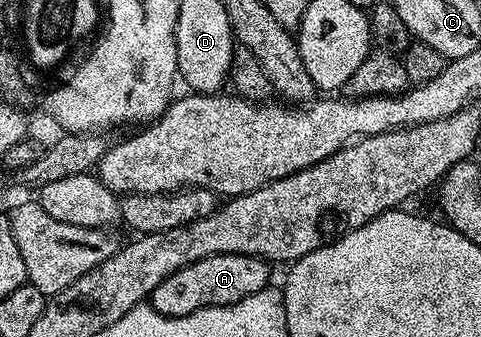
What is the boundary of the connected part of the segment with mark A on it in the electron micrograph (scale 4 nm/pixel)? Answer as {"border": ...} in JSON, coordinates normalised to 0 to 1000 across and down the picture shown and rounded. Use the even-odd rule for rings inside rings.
{"border":[[[439,757],[364,804],[364,816],[347,816],[331,852],[322,852],[314,902],[322,923],[349,941],[397,935],[430,911],[455,911],[497,899],[497,887],[514,887],[514,875],[530,875],[530,864],[547,864],[561,843],[561,777],[549,763],[497,757]]]}

